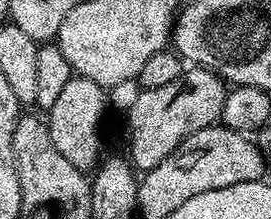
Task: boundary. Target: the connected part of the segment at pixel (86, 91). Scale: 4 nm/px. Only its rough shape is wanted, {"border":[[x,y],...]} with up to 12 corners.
{"border":[[72,75],[46,113],[53,146],[91,170],[101,159],[105,88]]}

